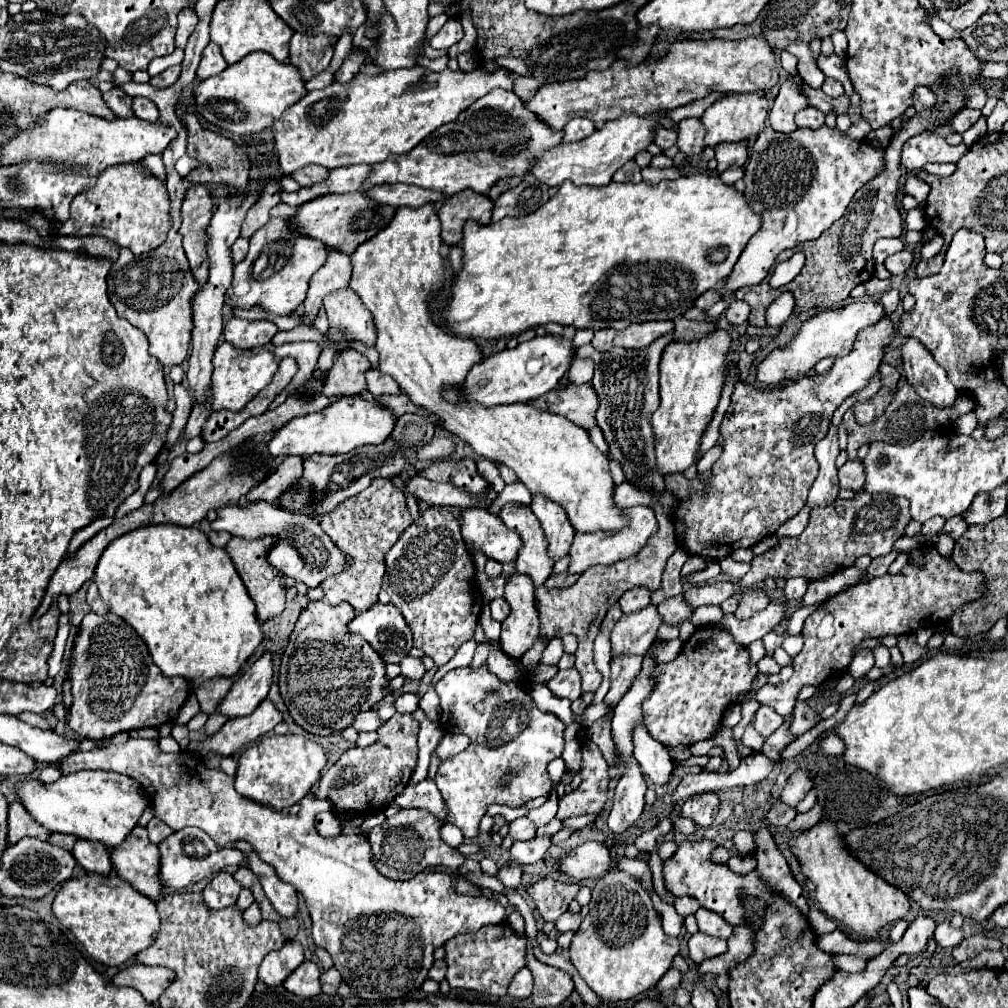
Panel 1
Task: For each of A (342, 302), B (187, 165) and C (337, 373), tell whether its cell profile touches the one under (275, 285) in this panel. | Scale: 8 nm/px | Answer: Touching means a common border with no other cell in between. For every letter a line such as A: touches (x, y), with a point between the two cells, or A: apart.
A: apart
B: apart
C: apart

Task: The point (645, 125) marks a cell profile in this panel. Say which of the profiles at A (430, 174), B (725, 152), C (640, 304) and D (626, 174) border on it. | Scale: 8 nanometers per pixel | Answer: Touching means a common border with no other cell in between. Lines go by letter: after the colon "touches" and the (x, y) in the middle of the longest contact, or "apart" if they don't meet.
A: touches (542, 155)
B: apart
C: touches (583, 185)
D: touches (620, 167)

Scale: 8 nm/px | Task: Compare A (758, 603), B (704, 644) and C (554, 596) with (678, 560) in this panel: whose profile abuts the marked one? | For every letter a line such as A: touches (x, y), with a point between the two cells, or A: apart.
A: apart
B: apart
C: touches (664, 568)

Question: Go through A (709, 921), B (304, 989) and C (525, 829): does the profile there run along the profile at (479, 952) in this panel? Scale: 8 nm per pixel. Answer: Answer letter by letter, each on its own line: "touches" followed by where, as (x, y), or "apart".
A: apart
B: apart
C: apart

